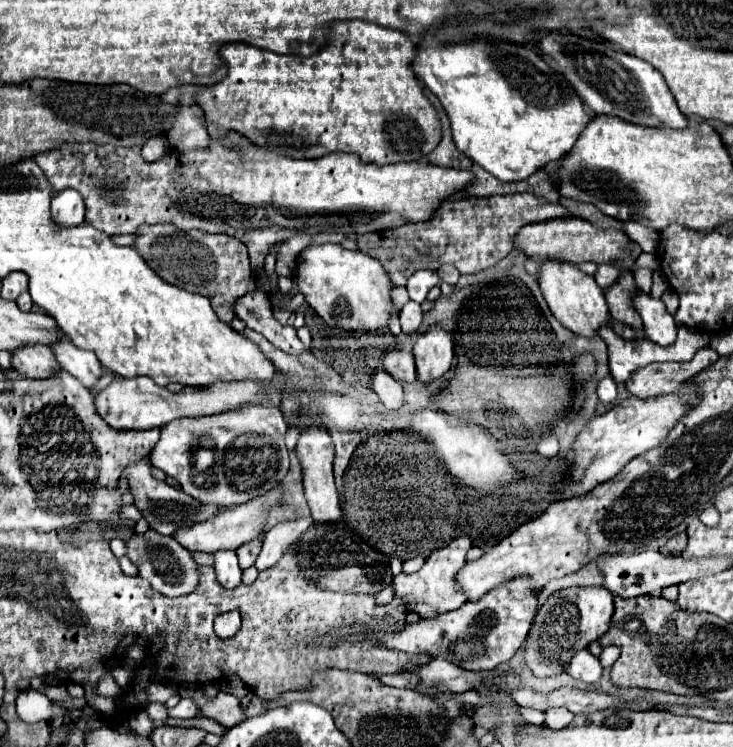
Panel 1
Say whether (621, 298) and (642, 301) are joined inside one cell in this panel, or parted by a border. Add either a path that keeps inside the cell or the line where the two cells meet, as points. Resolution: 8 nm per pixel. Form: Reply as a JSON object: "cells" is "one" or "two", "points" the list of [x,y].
{"cells":"two","points":[[638,287],[631,300],[633,300],[633,308],[639,313],[641,320],[643,320],[644,337]]}

